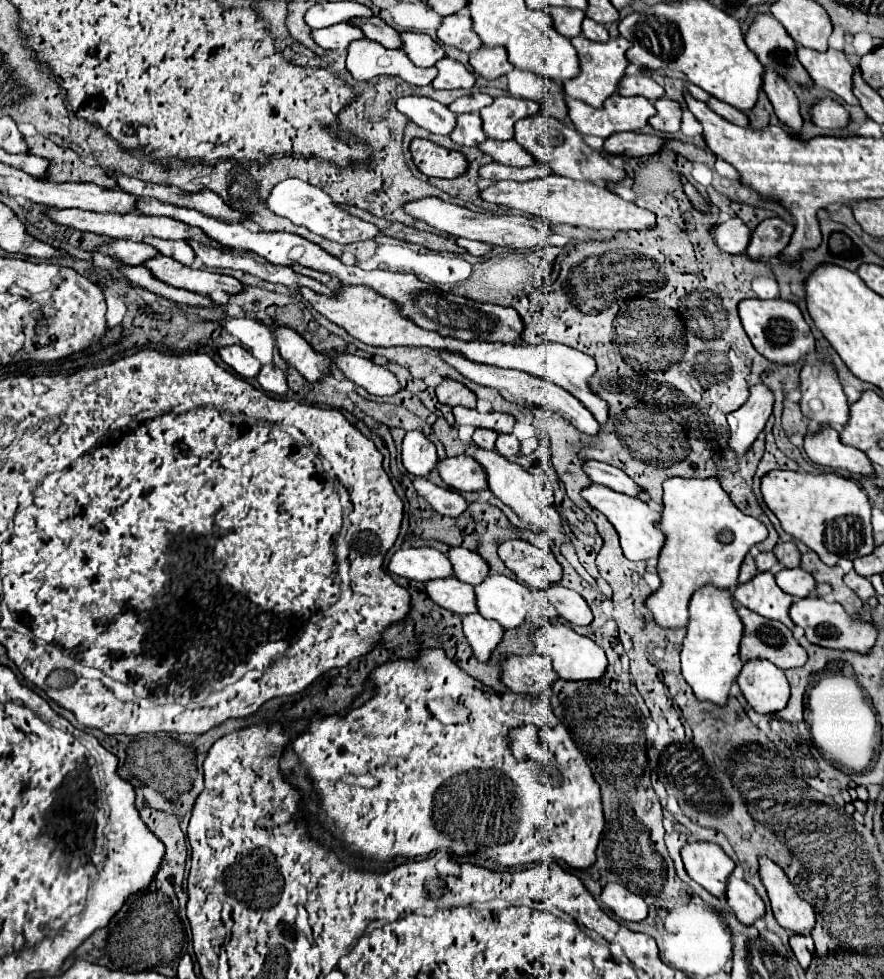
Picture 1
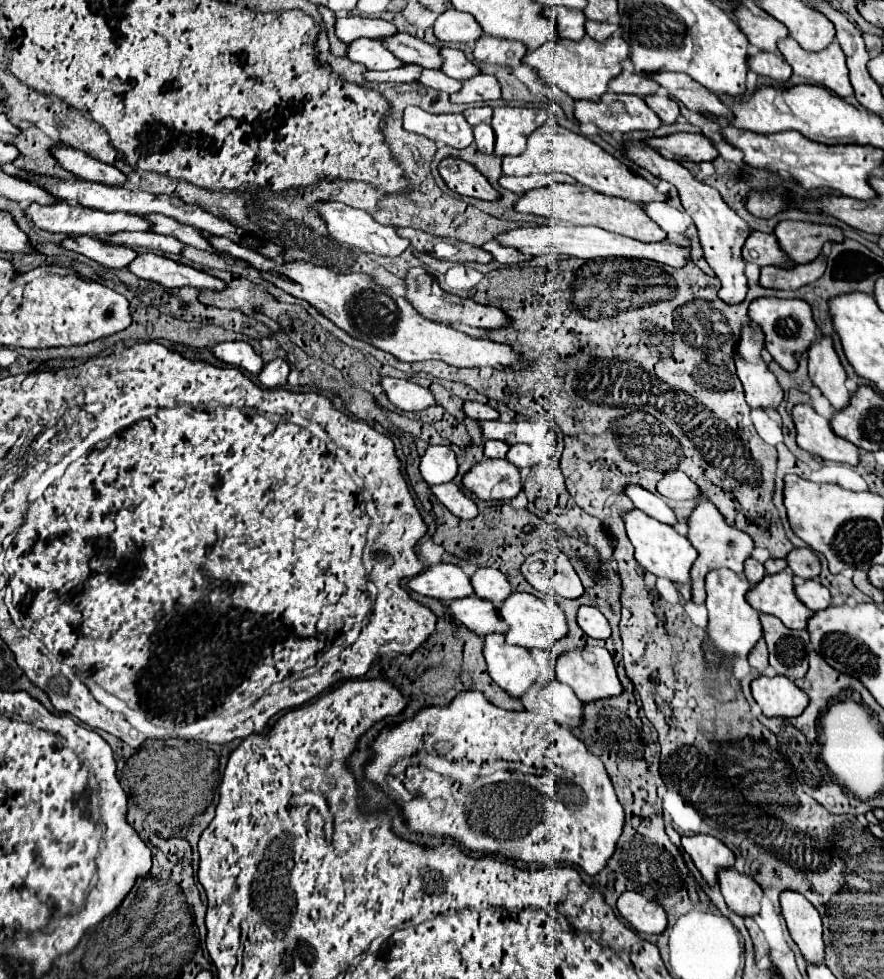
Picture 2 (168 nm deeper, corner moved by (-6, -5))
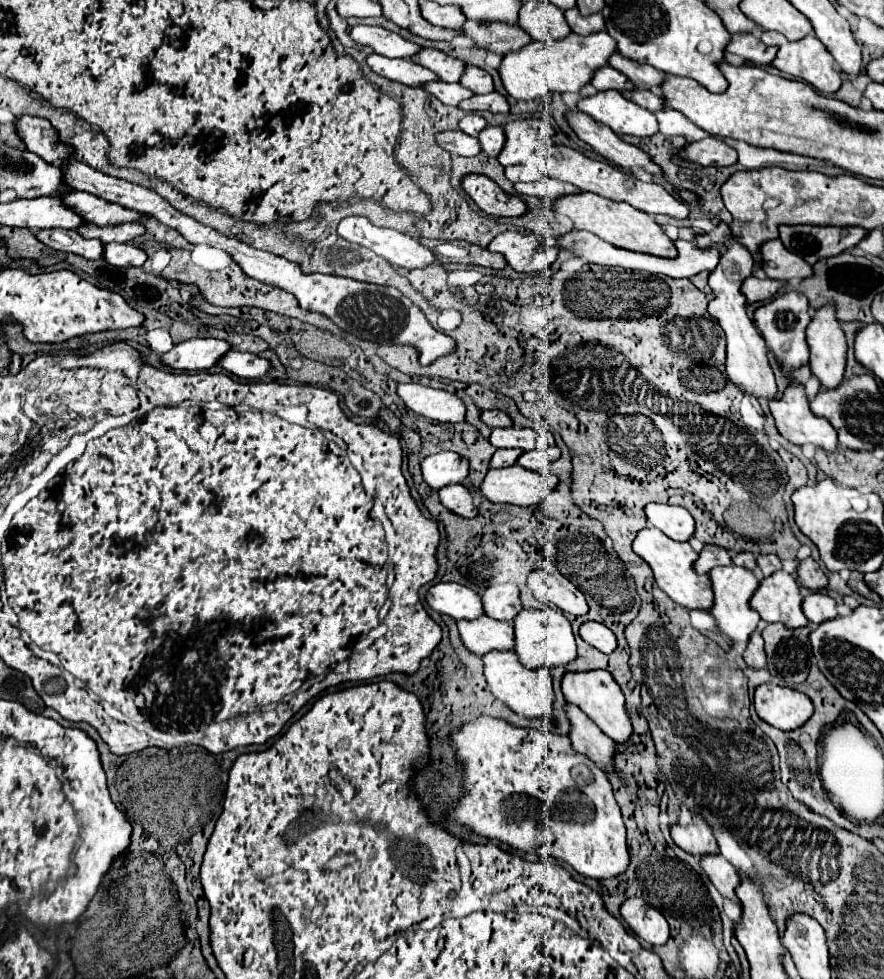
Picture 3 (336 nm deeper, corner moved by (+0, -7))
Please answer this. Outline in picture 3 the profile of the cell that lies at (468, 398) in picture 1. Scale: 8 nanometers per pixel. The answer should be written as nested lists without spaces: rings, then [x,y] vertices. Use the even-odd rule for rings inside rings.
[[[483,411],[481,413],[481,419],[483,419],[483,423],[487,423],[489,427],[509,427],[509,425],[513,425],[513,421],[511,421],[511,417],[507,415],[507,413],[503,413],[503,411]]]

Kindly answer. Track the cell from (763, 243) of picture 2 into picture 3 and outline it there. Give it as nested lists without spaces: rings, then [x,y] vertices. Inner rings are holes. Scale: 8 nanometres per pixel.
[[[779,239],[763,245],[761,253],[763,253],[763,271],[771,279],[791,281],[791,279],[807,279],[813,275],[813,267],[799,255],[787,251]]]

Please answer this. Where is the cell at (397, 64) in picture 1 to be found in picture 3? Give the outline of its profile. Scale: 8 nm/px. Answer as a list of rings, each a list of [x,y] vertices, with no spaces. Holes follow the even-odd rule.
[[[435,81],[433,85],[425,85],[425,91],[435,95],[441,103],[453,105],[453,107],[457,107],[463,99],[473,97],[473,93],[467,87],[459,83],[445,83],[445,81]]]

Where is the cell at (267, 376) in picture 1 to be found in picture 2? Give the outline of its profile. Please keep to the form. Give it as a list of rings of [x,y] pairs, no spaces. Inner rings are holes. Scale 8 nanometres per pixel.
[[[273,359],[259,373],[259,381],[267,389],[275,389],[275,387],[283,387],[287,383],[287,375],[289,375],[287,361],[285,359]]]

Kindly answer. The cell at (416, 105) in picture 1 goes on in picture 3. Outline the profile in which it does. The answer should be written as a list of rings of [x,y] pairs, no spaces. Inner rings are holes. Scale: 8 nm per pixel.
[[[447,131],[439,133],[439,145],[449,151],[451,155],[461,155],[461,157],[475,157],[481,153],[481,143],[477,137],[471,137],[463,131]]]

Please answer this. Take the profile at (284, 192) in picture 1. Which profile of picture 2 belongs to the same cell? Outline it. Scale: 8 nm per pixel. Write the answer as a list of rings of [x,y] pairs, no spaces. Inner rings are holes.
[[[315,201],[311,205],[311,211],[315,211],[325,221],[329,235],[335,241],[339,241],[339,243],[347,243],[347,245],[359,247],[359,249],[363,249],[367,253],[389,255],[389,257],[395,257],[395,255],[403,253],[405,249],[409,249],[409,241],[407,239],[401,239],[395,233],[395,227],[387,227],[387,225],[377,223],[367,211],[353,209],[353,207],[345,205],[345,203],[337,203],[337,201]]]

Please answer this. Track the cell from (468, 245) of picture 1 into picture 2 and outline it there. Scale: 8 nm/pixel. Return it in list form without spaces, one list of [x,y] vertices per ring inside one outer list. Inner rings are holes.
[[[493,241],[483,243],[481,249],[489,251],[489,253],[493,255],[495,261],[505,263],[505,265],[515,265],[515,263],[519,263],[519,261],[527,261],[527,259],[531,259],[531,257],[523,255],[521,251],[517,251],[517,249],[513,249],[513,247],[511,247],[511,249],[509,249],[509,247],[501,247],[499,243],[493,243]]]

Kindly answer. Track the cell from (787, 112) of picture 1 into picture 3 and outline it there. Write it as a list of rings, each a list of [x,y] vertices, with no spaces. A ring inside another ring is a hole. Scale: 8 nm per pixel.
[[[739,33],[731,35],[731,41],[725,47],[729,53],[741,55],[745,61],[753,65],[769,65],[775,59],[775,47],[765,45],[757,35],[753,33]]]

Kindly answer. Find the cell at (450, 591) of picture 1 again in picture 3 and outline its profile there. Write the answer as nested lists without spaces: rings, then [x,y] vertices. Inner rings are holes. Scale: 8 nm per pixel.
[[[483,615],[479,621],[459,621],[457,623],[465,647],[473,655],[487,655],[489,651],[511,651],[515,647],[513,625],[505,621],[493,621]]]

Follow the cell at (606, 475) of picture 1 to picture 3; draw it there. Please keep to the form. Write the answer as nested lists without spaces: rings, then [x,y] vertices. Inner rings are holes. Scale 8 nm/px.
[[[649,503],[645,507],[645,513],[647,513],[647,523],[651,527],[661,529],[673,541],[689,541],[695,533],[695,519],[683,507]]]

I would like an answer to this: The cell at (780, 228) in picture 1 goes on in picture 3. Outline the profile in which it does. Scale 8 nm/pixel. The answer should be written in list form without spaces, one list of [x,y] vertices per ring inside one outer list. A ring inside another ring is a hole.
[[[781,225],[779,227],[779,239],[791,253],[801,255],[809,265],[815,265],[821,259],[839,255],[845,249],[855,247],[863,237],[867,235],[867,229],[863,227],[837,227],[837,225]]]

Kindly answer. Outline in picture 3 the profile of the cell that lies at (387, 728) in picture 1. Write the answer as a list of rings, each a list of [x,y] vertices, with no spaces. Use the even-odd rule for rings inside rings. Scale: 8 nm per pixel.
[[[479,717],[455,731],[449,741],[457,743],[457,757],[473,757],[471,795],[459,801],[457,813],[453,813],[451,819],[473,829],[477,835],[499,839],[513,849],[551,855],[553,859],[565,861],[585,877],[611,879],[627,871],[629,849],[625,841],[625,825],[613,797],[613,787],[607,775],[589,761],[589,757],[583,757],[571,747],[569,737],[543,733],[539,729],[519,729],[501,719]],[[539,827],[549,827],[553,841],[539,841]]]

